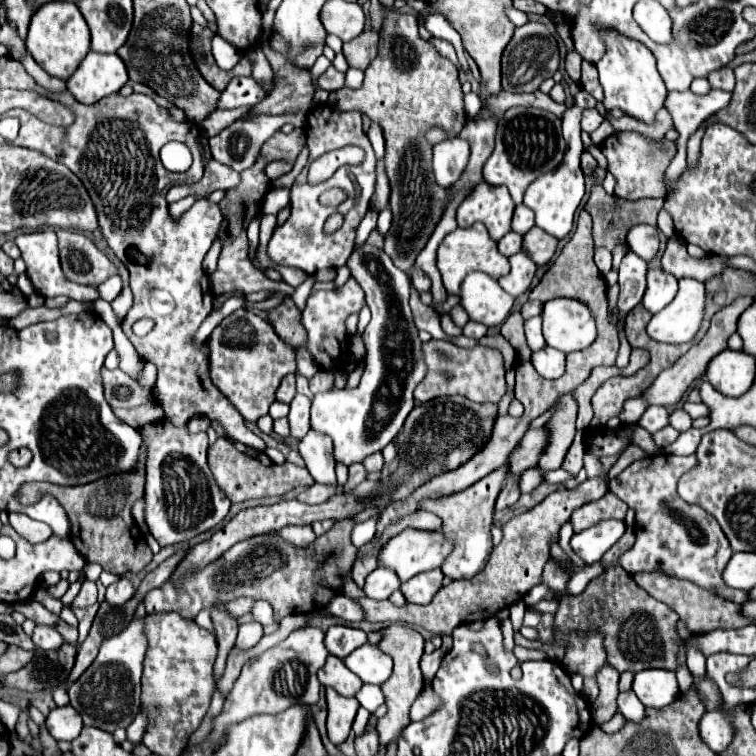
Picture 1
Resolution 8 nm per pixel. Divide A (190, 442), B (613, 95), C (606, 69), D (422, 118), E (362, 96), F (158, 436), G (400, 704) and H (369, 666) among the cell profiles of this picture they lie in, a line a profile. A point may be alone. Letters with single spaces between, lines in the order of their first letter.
A F
B C
D E
G
H

